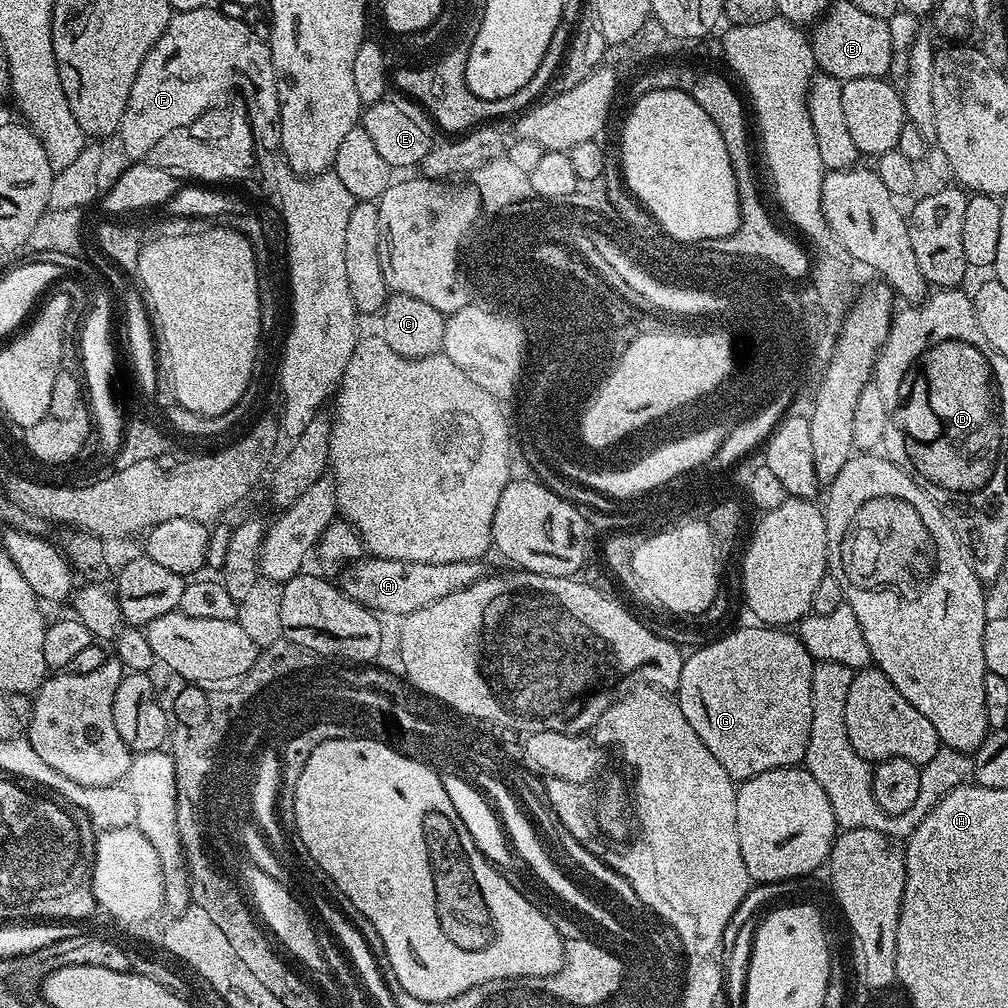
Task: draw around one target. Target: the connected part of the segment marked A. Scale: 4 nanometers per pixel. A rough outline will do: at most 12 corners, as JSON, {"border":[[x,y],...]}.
{"border":[[483,559],[351,561],[342,591],[403,618],[478,582]]}

